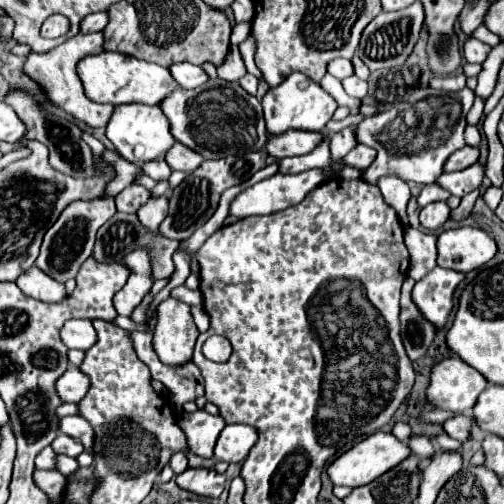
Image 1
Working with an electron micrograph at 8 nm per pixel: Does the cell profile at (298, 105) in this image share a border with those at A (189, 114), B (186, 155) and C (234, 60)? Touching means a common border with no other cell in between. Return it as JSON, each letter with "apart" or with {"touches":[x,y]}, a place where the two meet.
{"A":{"touches":[263,118]},"B":"apart","C":"apart"}

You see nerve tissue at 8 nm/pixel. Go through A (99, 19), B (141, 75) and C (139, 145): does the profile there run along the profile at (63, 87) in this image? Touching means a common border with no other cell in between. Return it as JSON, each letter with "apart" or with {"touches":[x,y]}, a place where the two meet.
{"A":{"touches":[90,32]},"B":{"touches":[82,83]},"C":{"touches":[110,117]}}

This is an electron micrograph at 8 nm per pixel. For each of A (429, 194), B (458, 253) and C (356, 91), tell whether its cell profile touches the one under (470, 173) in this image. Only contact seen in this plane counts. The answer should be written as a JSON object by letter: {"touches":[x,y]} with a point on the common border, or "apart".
{"A":{"touches":[444,187]},"B":"apart","C":"apart"}

